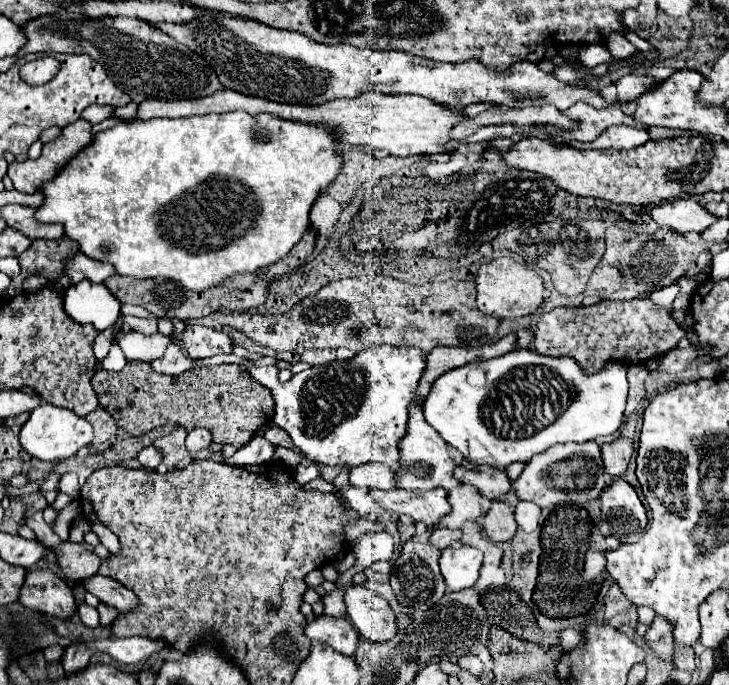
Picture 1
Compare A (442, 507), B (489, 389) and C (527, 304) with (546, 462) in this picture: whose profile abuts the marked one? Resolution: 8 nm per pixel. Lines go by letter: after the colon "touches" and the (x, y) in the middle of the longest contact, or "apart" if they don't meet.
A: apart
B: touches (560, 443)
C: apart

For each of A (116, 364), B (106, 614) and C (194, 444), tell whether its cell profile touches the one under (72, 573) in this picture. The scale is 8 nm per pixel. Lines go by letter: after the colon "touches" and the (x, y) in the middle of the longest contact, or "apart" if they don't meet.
A: apart
B: apart
C: apart

